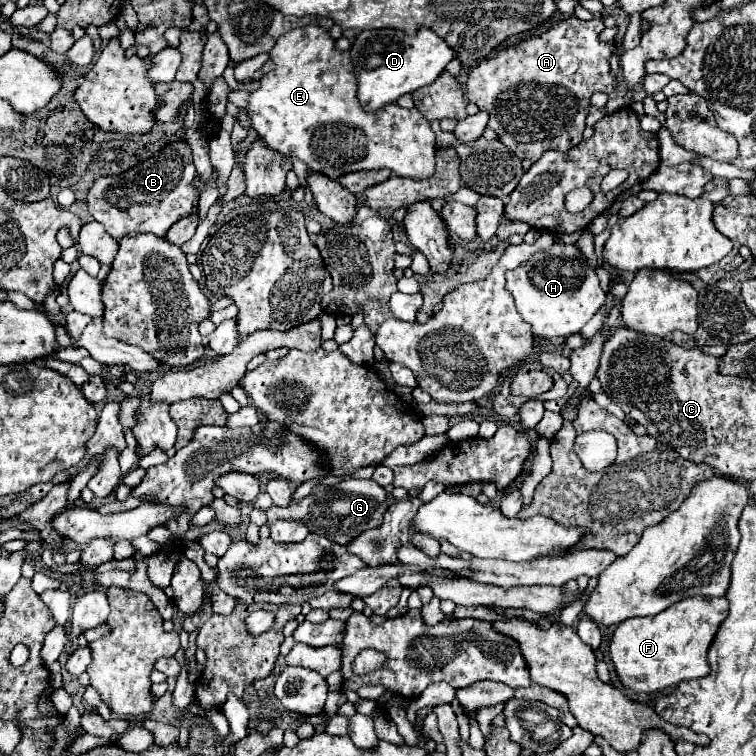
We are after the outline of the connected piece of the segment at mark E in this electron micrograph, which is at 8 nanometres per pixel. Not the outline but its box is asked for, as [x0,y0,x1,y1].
[246,23,436,181]

